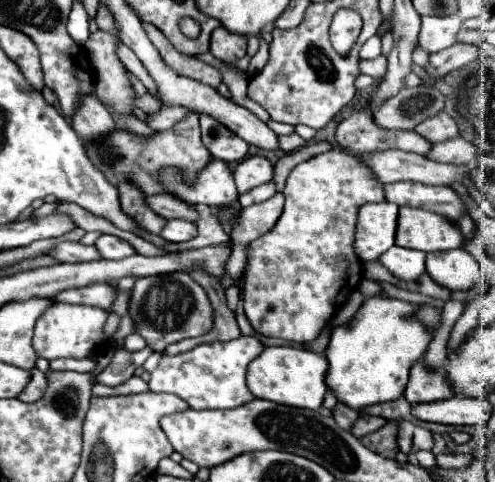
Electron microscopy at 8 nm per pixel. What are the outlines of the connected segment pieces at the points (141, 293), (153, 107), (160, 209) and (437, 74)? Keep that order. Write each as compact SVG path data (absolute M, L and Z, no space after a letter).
M179 272L137 278L131 288L129 316L135 324L135 332L143 336L147 346L157 354L163 354L173 342L207 334L213 326L213 310L205 290L189 274Z
M147 92L147 94L143 94L143 96L137 96L135 94L135 100L133 100L133 104L135 104L135 108L139 108L139 110L143 110L143 112L147 112L147 114L153 114L153 112L157 112L159 110L159 102Z
M153 194L153 196L145 196L145 202L147 206L159 214L161 218L183 218L183 220L191 220L191 222L197 222L199 214L195 208L183 204L181 200L175 200L173 196L167 196L167 194Z
M453 44L441 52L435 52L429 56L429 62L425 66L425 72L429 78L441 78L447 76L455 68L463 68L463 64L469 64L471 60L479 58L479 48L473 44Z

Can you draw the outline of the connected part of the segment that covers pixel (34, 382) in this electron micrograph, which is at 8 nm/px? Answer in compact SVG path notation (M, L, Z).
M33 368L31 370L31 378L27 382L27 386L23 388L23 392L17 396L21 402L33 402L39 400L39 396L43 396L43 388L47 388L47 378L41 370Z

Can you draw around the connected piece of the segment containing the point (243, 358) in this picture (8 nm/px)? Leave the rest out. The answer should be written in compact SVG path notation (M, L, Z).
M241 336L231 342L199 344L193 350L187 350L177 356L163 354L159 360L159 366L151 372L149 388L151 392L175 394L195 410L239 408L255 398L251 396L245 384L245 374L247 374L249 362L255 360L255 356L259 356L261 350L263 350L263 344L257 338Z

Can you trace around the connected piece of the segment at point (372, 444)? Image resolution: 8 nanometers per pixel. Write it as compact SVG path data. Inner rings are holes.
M387 422L383 428L371 432L369 436L363 436L361 442L363 442L369 450L373 450L373 452L377 452L377 454L381 454L381 456L395 458L395 454L399 452L395 432L397 432L397 428L395 428L391 422Z

